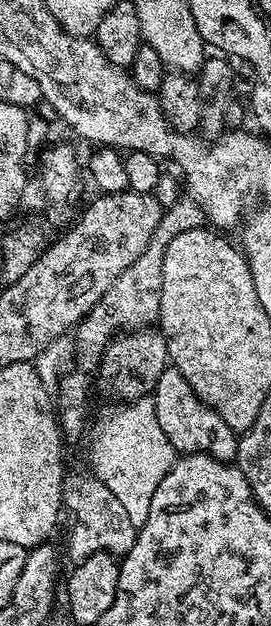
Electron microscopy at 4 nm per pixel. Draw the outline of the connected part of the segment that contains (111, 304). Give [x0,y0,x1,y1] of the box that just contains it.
[56,201,208,439]

